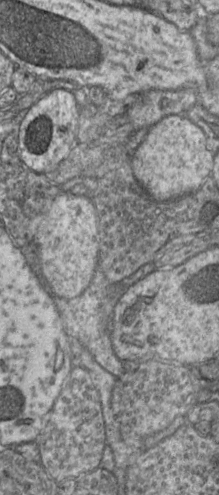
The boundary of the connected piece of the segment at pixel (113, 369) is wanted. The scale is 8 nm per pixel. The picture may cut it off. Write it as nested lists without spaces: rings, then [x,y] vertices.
[[[148,262],[121,282],[111,283],[102,270],[97,267],[89,286],[81,295],[72,299],[52,295],[68,336],[76,338],[83,347],[90,351],[96,362],[115,377],[120,377],[125,372],[123,362],[115,354],[111,340],[112,318],[115,305],[121,295],[131,285],[155,269],[154,263]]]

